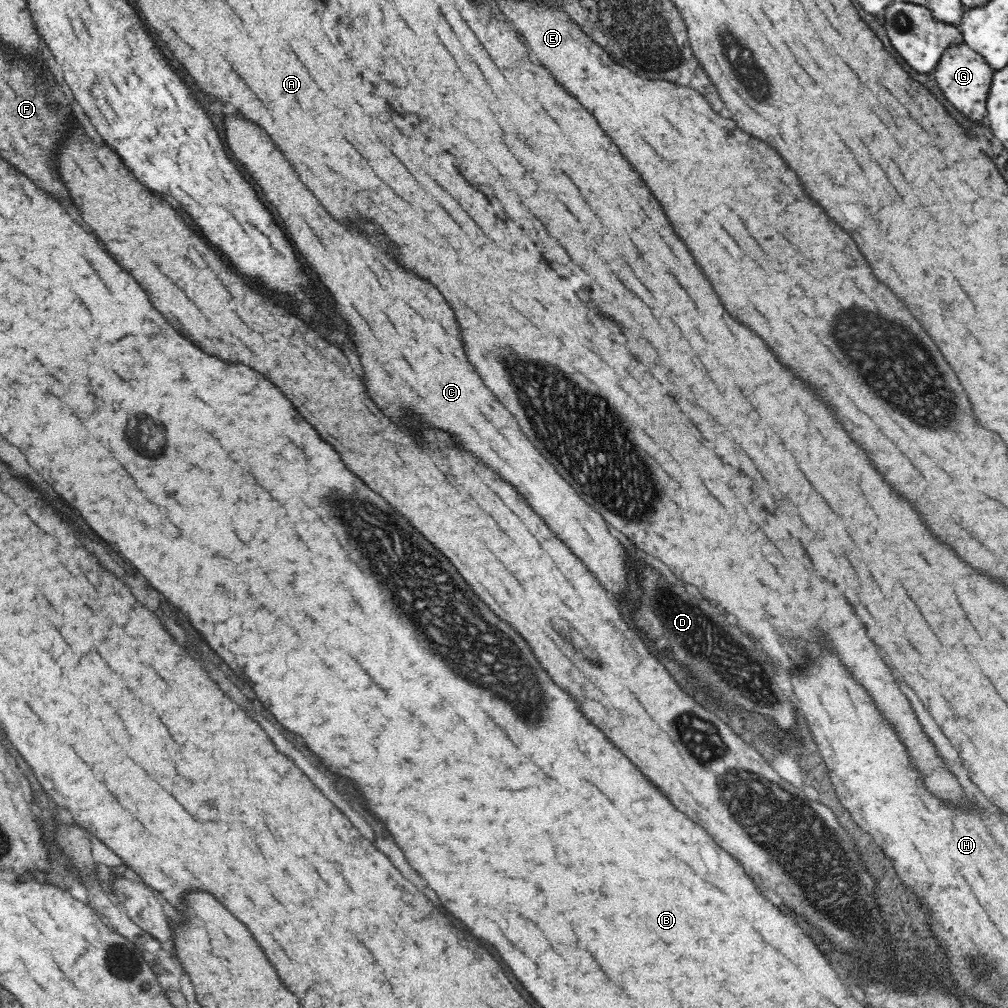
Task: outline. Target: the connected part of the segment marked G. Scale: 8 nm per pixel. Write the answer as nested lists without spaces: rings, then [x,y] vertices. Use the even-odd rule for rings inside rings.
[[[964,42],[952,45],[948,51],[944,52],[933,75],[942,94],[948,98],[948,102],[958,112],[962,112],[964,116],[968,116],[974,122],[982,122],[982,118],[986,116],[987,112],[987,98],[993,79],[993,71],[984,57]]]

